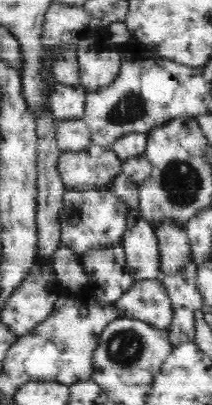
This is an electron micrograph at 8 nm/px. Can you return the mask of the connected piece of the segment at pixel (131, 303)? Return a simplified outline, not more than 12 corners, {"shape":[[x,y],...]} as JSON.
{"shape":[[135,281],[113,305],[120,317],[167,329],[164,283]]}

